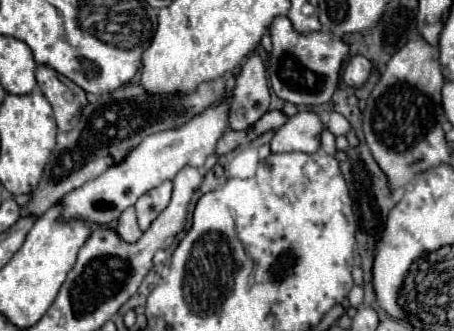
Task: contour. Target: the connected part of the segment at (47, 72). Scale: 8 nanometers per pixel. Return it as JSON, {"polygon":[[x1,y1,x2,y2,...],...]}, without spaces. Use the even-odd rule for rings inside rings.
{"polygon":[[39,65,35,75,39,91,47,97,53,107,57,127,61,131,69,131,75,115,87,105,85,91,47,65]]}

